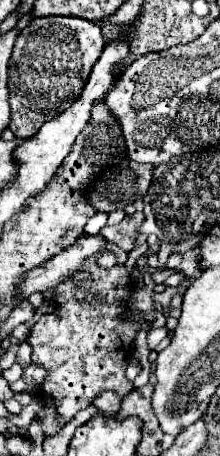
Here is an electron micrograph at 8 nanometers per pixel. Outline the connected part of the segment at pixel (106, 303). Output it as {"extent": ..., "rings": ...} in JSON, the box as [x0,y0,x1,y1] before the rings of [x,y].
{"extent":[28,244,138,436],"rings":[[[110,244],[106,250],[116,254],[118,264],[102,268],[96,258],[90,258],[82,266],[82,274],[74,274],[70,282],[62,282],[54,288],[55,311],[46,314],[32,326],[28,344],[32,346],[32,362],[48,368],[48,376],[40,386],[44,396],[44,412],[38,414],[42,430],[52,436],[52,418],[68,422],[76,412],[86,408],[102,390],[116,390],[122,398],[134,388],[126,380],[126,358],[130,356],[138,326],[128,322],[128,298],[134,290],[130,274],[124,268],[128,254]]]}

